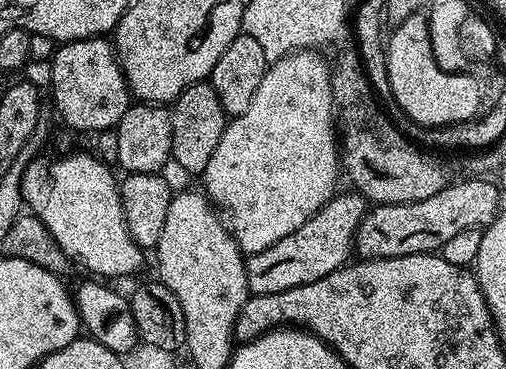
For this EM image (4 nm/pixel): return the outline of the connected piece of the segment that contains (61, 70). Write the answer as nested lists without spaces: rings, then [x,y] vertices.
[[[107,36],[87,37],[77,41],[65,41],[52,55],[52,101],[60,112],[60,117],[72,129],[81,129],[84,133],[96,135],[103,129],[115,129],[116,124],[126,115],[130,104],[128,81],[116,58],[116,46]]]

